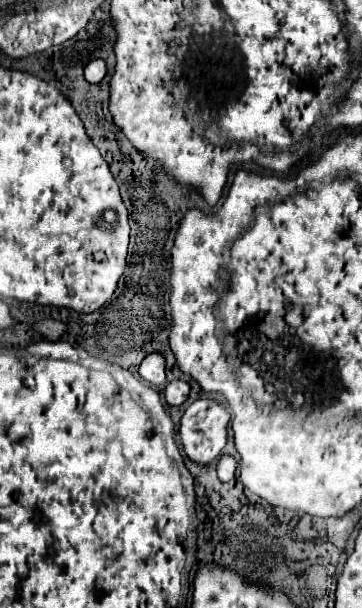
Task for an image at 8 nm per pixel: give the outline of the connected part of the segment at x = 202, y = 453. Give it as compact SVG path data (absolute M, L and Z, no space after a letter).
M208 399L194 401L184 411L178 429L184 455L198 465L208 465L220 457L226 445L228 419L224 405Z

